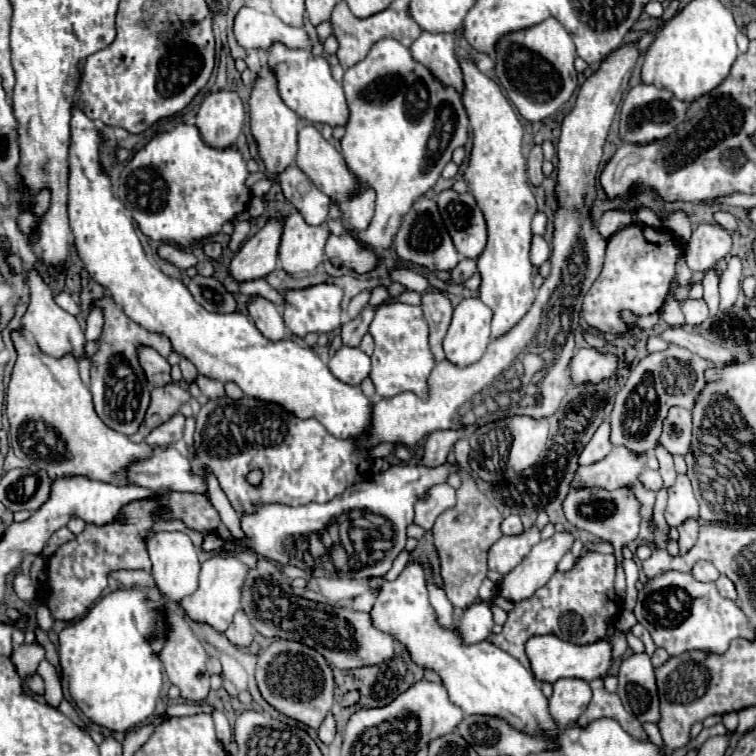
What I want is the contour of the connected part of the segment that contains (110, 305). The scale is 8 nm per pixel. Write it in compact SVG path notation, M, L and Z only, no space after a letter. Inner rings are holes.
M105 295L103 299L95 301L97 307L103 307L105 311L105 327L99 337L99 351L91 359L91 395L93 395L93 405L101 421L115 429L117 433L123 435L133 435L137 433L139 425L143 423L147 405L149 405L149 389L147 389L147 379L145 373L137 361L137 347L139 345L149 345L155 347L161 355L171 353L171 343L167 337L159 333L151 333L131 321L117 305L115 301Z

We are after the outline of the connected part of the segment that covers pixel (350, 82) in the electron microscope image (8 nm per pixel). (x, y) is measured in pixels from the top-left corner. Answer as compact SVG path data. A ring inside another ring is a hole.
M381 39L377 45L373 45L373 49L363 61L349 67L343 75L343 89L345 89L345 97L349 105L349 119L345 123L345 135L341 139L341 153L351 173L365 187L371 187L377 193L377 201L375 201L375 215L369 227L363 231L357 231L357 237L353 237L347 231L339 237L329 233L329 239L325 245L325 257L335 267L347 267L363 275L363 273L373 271L379 265L383 253L391 247L393 237L399 231L401 219L407 213L407 209L411 209L411 205L437 183L443 167L451 161L453 151L467 143L469 119L457 91L451 87L443 87L439 81L435 81L433 75L423 65L413 61L409 49L403 47L395 39ZM379 81L381 85L385 85L385 89L373 95L371 87Z

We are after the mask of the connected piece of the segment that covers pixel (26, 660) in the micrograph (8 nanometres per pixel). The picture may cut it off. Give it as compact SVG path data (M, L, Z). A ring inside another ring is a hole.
M17 645L11 655L11 661L13 661L17 673L21 675L21 679L33 675L37 671L37 665L41 659L45 659L43 645Z

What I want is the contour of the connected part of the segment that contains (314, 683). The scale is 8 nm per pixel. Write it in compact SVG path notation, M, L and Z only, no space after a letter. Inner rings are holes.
M273 641L257 657L257 687L263 699L281 715L317 729L333 705L333 673L327 661L313 649L295 641Z

